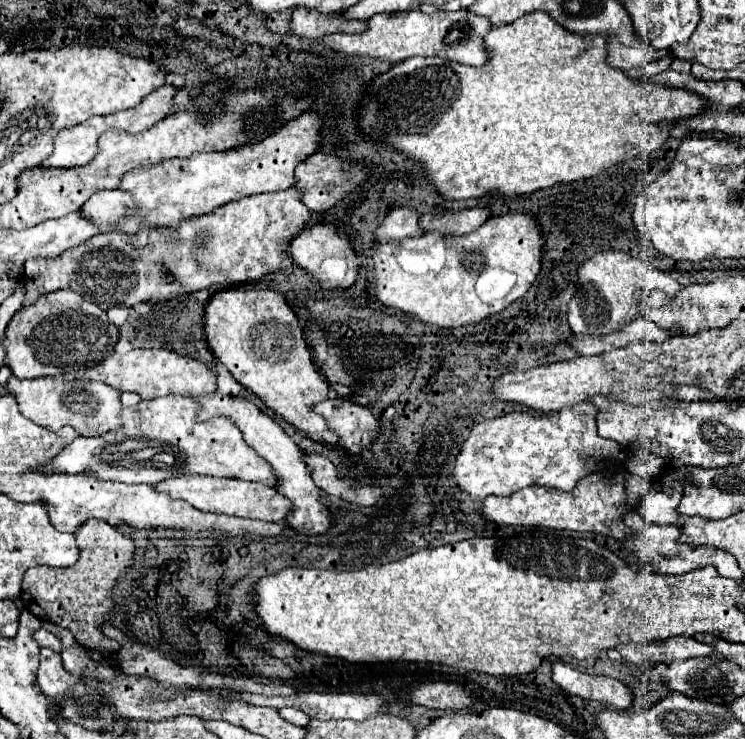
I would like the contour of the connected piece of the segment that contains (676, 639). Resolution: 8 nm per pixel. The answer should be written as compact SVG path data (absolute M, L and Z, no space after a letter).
M673 636L667 640L653 640L649 644L619 644L615 648L623 660L631 660L635 664L657 662L670 664L671 660L687 660L693 656L709 656L713 648L709 644L697 642L689 636Z

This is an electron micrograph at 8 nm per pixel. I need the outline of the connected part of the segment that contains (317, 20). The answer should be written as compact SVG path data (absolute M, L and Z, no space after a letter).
M301 8L293 10L289 22L289 34L307 40L319 40L323 36L341 32L341 34L359 34L365 32L365 22L343 20L339 14L319 14L319 12L303 12Z

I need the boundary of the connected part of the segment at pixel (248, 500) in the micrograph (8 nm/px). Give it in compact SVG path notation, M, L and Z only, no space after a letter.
M183 474L169 480L159 482L155 488L159 492L171 494L171 498L181 498L203 512L217 512L227 516L241 516L241 518L257 518L267 522L279 522L291 510L285 496L279 496L275 488L269 488L259 482L247 482L237 478L217 478L217 476L199 476L199 474Z

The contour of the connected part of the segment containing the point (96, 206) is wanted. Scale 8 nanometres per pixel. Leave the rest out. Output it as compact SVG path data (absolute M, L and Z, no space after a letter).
M99 190L83 204L83 214L99 224L103 232L113 230L113 222L131 212L135 212L131 194L119 190Z

